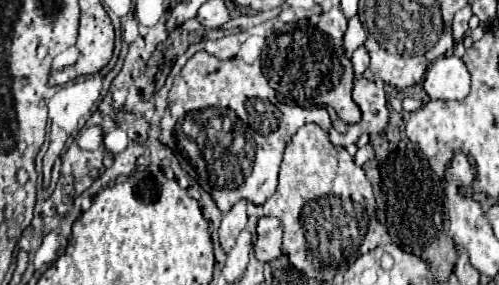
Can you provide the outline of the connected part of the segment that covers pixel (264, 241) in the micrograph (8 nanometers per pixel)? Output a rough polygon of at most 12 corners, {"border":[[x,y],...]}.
{"border":[[259,218],[255,256],[271,262],[281,256],[279,218]]}

